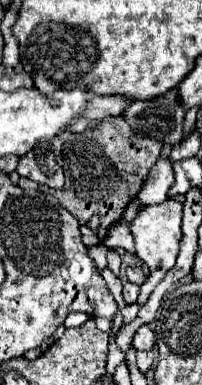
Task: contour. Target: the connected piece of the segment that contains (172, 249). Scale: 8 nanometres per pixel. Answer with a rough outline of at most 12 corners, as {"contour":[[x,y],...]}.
{"contour":[[173,198],[129,224],[135,254],[149,266],[137,304],[175,266],[183,206]]}

